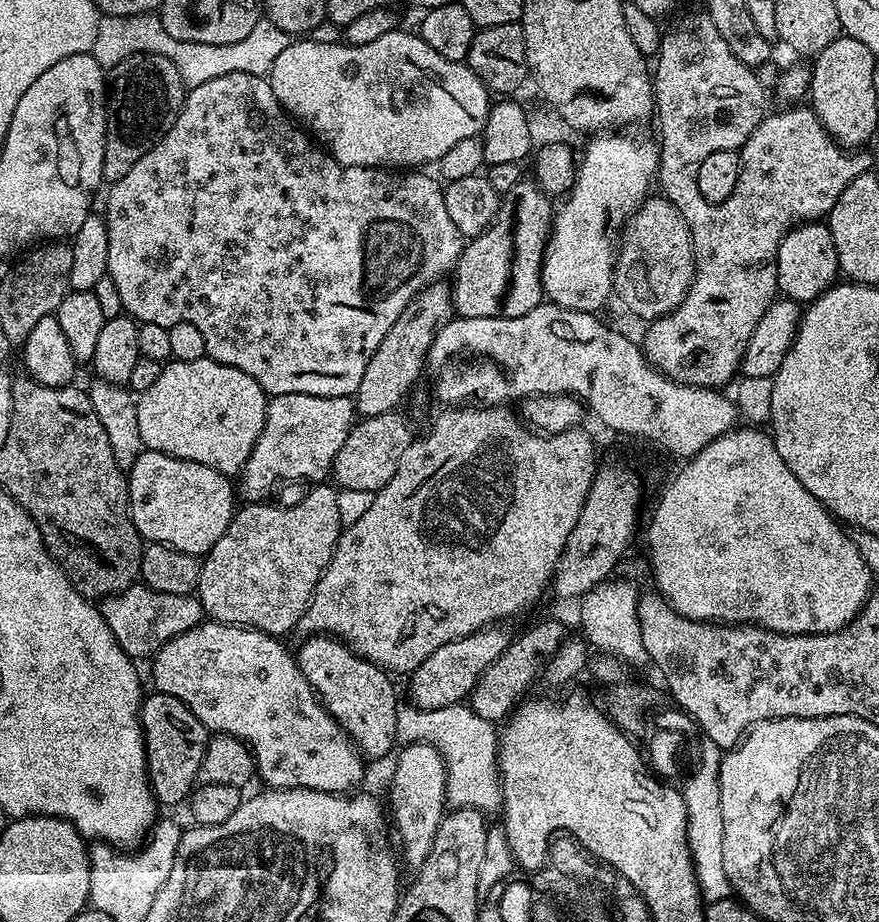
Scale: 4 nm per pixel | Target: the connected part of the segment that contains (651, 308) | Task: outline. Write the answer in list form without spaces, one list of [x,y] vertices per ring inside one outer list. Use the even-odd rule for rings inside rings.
[[[652,194],[648,199],[627,217],[623,225],[624,237],[619,237],[618,251],[616,253],[616,269],[612,272],[615,299],[624,303],[628,312],[633,312],[643,322],[651,322],[670,314],[686,298],[696,273],[696,259],[690,238],[690,226],[686,226],[686,218],[663,195]]]

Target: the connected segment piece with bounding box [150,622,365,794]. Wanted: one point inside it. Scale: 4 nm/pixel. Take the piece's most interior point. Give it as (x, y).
(238, 682)

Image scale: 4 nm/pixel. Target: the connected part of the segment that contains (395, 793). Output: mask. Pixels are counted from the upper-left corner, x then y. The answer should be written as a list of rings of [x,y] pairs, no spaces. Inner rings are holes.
[[[405,744],[399,750],[400,757],[397,758],[396,769],[392,772],[390,820],[398,840],[400,835],[400,840],[404,843],[403,859],[405,856],[412,866],[418,866],[430,855],[434,834],[446,814],[448,771],[444,768],[440,751],[432,744]]]

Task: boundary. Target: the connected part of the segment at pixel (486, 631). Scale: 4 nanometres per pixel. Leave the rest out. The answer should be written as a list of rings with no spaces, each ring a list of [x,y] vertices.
[[[495,624],[440,646],[410,674],[411,703],[422,709],[440,709],[459,705],[462,698],[469,697],[481,673],[505,652],[511,641],[512,636],[504,626]]]

